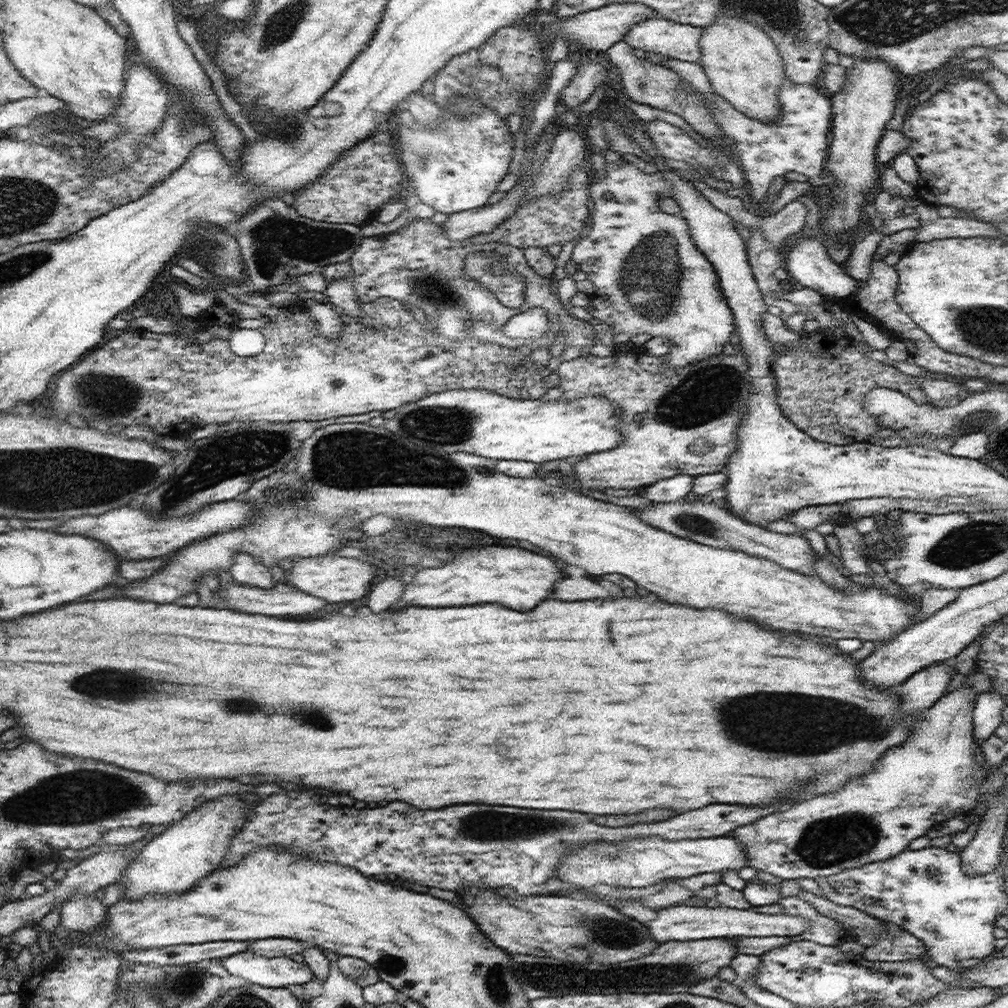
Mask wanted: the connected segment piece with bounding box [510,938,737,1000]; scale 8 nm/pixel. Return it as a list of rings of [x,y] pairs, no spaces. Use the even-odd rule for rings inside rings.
[[[701,938],[700,940],[670,940],[660,943],[650,954],[620,964],[576,964],[568,960],[531,954],[510,954],[514,977],[530,1000],[573,994],[658,993],[689,992],[693,984],[708,980],[721,968],[731,964],[737,955],[736,943],[728,938]]]

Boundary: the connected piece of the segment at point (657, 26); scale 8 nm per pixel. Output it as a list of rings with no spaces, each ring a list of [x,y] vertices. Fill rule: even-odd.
[[[660,16],[638,22],[623,36],[633,49],[642,48],[647,52],[657,52],[668,58],[700,62],[699,40],[702,27],[678,24]]]

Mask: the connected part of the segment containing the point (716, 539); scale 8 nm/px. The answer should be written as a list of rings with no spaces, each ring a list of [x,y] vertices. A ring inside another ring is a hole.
[[[686,495],[684,498],[674,502],[674,504],[658,504],[658,510],[654,510],[654,512],[639,512],[639,509],[636,508],[632,508],[631,511],[644,522],[651,524],[652,527],[670,532],[674,536],[693,540],[714,548],[741,550],[749,553],[750,556],[773,560],[782,568],[801,572],[806,576],[816,575],[814,568],[817,554],[810,547],[806,537],[797,533],[782,534],[773,532],[766,529],[766,527],[747,523],[739,516],[732,514],[728,509],[718,506],[716,502],[690,501]]]

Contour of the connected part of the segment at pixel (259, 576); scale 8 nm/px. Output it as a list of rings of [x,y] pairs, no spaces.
[[[235,552],[229,571],[235,582],[241,585],[272,588],[276,583],[269,568],[259,558],[254,558],[247,552]]]

